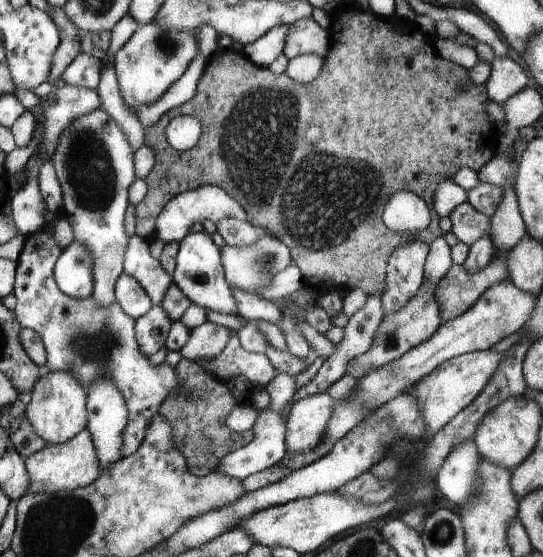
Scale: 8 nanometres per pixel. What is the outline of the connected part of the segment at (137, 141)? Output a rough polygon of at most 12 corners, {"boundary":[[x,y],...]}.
{"boundary":[[115,67],[103,69],[99,109],[117,121],[135,153],[145,129],[119,91]]}

